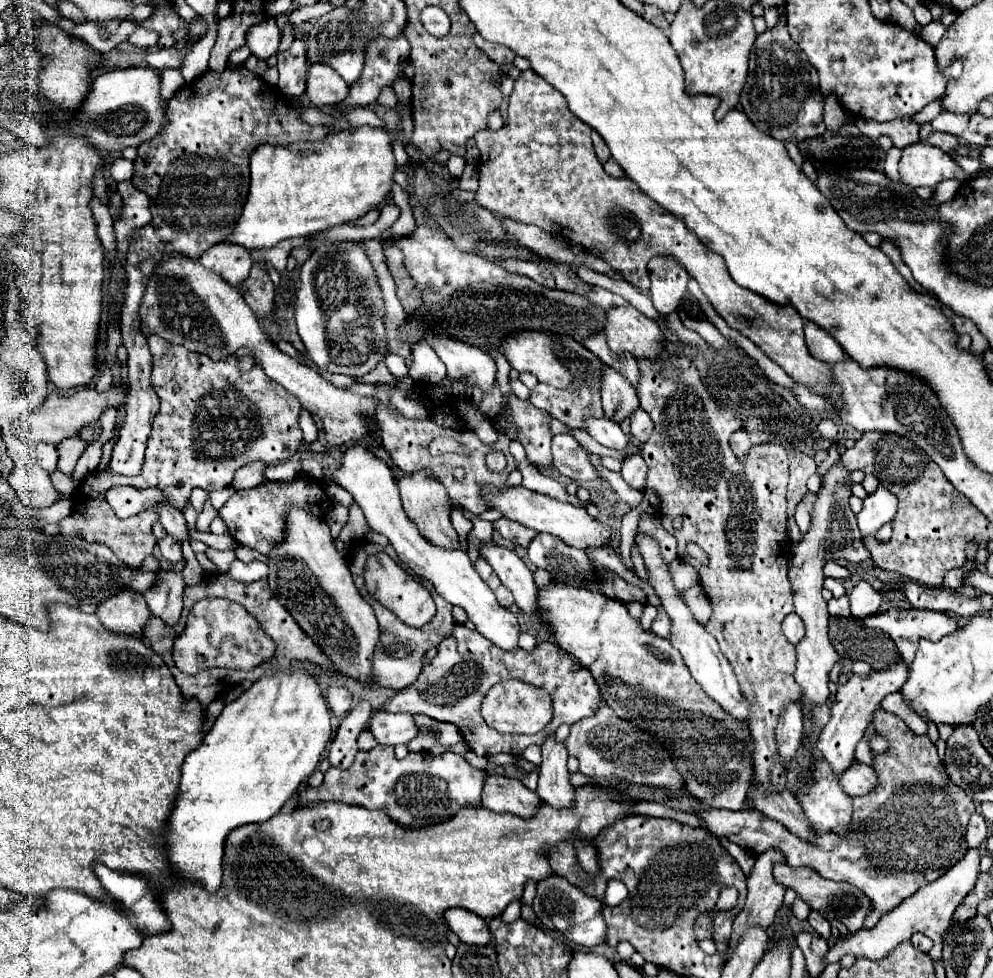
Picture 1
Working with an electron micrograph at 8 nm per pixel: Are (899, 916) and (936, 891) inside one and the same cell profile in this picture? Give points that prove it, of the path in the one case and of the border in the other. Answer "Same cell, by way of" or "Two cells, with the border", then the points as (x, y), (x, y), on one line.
Same cell, by way of (917, 902)

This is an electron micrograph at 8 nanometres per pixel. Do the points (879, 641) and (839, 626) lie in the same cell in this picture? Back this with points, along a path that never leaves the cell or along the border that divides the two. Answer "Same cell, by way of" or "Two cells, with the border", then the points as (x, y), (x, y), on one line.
Same cell, by way of (859, 635)

